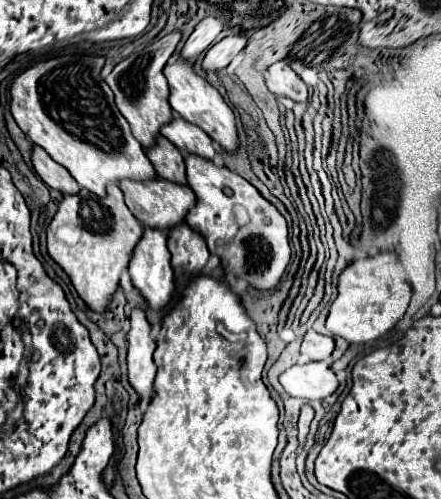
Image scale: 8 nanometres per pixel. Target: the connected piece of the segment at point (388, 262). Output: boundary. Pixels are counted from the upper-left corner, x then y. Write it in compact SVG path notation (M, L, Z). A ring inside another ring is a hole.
M378 253L374 257L350 263L338 279L338 297L330 307L326 329L346 339L350 345L362 345L386 335L406 313L412 289L406 281L402 263L394 253Z

